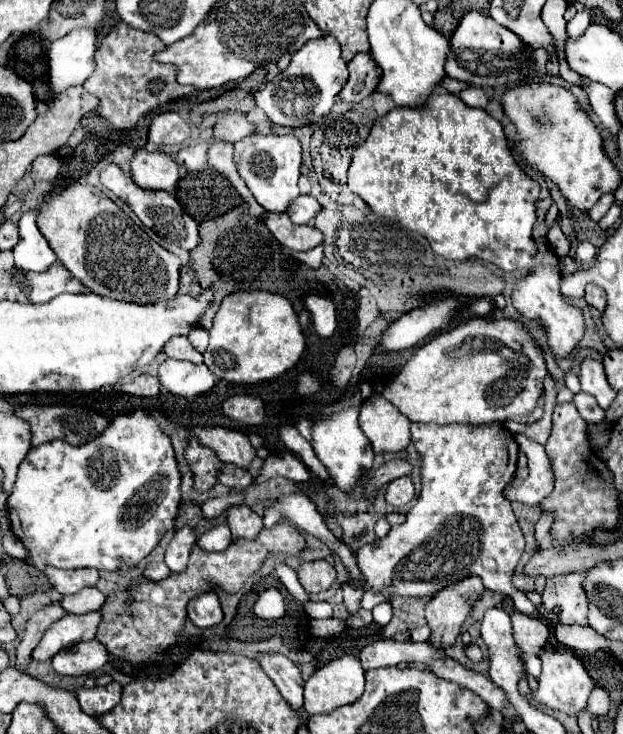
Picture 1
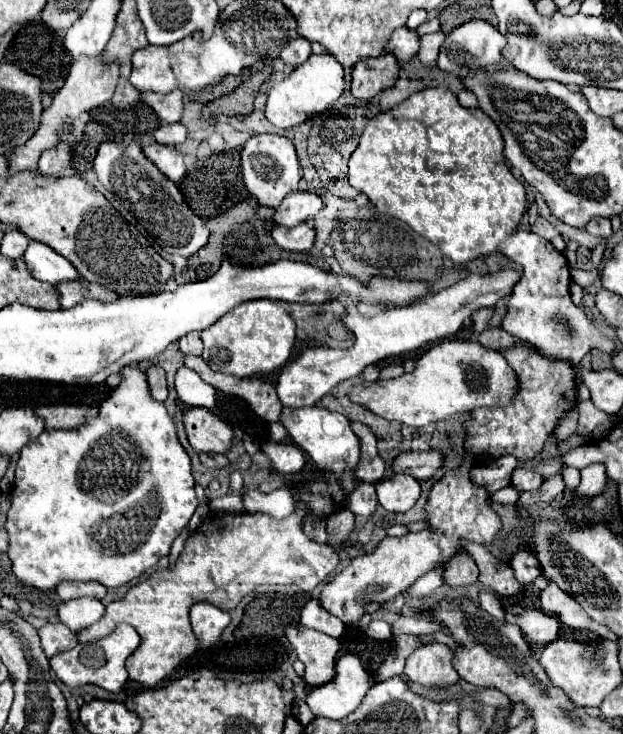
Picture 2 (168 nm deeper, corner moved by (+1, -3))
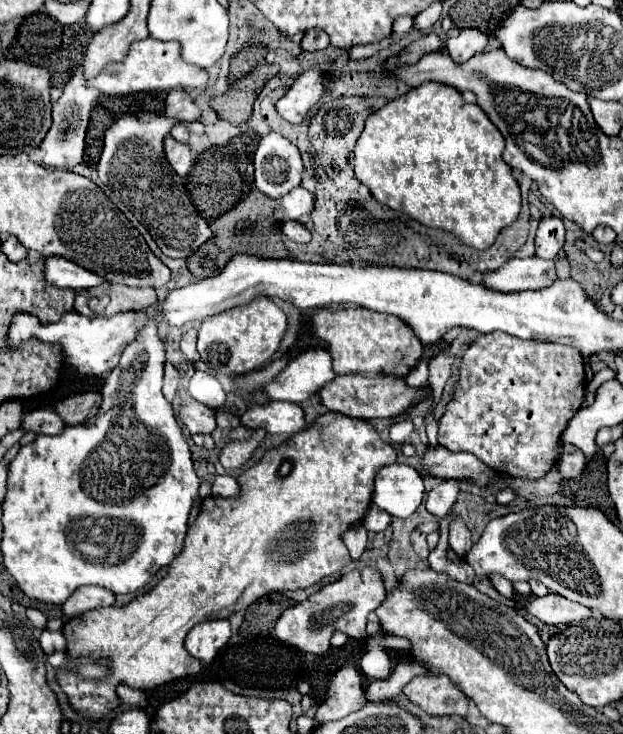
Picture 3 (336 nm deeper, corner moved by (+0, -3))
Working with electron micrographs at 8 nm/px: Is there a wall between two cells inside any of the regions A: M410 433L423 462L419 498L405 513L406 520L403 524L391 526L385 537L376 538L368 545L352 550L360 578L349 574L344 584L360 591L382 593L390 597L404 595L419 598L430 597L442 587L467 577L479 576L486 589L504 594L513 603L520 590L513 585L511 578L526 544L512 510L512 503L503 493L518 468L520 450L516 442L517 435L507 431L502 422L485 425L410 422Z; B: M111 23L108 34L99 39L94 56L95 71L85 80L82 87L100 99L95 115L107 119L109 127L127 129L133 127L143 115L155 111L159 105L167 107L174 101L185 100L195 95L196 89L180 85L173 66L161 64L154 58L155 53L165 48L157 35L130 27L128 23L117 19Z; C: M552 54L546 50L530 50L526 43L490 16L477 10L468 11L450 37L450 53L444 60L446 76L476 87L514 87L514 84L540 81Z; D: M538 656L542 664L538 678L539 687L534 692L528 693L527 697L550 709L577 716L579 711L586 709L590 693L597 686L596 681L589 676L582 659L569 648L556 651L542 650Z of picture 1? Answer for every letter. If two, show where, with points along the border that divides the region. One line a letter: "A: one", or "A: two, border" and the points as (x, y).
A: one
B: one
C: one
D: one

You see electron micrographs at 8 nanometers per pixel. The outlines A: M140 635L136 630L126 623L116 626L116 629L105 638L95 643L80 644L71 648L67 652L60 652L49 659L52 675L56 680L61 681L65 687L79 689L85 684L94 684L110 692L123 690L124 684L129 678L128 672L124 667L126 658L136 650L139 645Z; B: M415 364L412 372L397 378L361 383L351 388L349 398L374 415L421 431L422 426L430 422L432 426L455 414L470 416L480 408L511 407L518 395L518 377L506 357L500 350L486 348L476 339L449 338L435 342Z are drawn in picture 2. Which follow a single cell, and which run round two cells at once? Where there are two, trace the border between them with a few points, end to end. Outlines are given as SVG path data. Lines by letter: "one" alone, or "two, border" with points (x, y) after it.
A: one
B: one

